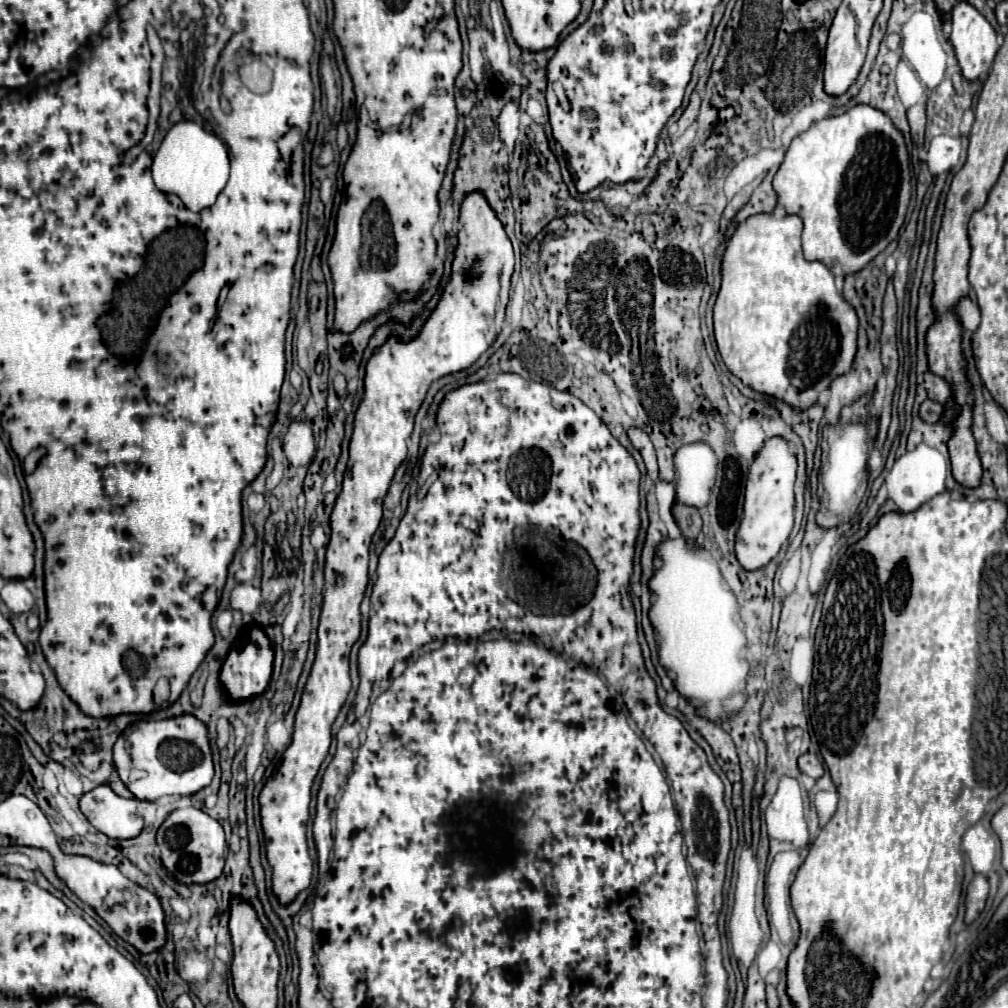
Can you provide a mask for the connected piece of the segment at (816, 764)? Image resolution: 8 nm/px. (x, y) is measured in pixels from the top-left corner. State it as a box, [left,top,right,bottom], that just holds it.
[798,754,824,780]

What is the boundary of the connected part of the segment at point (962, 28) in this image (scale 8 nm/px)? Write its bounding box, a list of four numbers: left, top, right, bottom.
[950,2,998,82]

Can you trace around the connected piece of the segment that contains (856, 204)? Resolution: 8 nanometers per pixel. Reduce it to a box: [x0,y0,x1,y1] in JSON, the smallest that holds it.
[772,104,910,276]

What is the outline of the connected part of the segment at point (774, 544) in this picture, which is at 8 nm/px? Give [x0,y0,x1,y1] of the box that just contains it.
[736,436,796,570]

